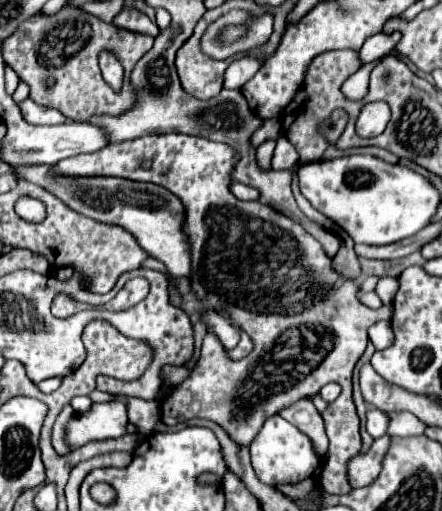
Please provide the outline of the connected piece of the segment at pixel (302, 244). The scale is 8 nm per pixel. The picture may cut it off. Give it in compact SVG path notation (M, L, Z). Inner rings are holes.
M160 134L110 144L94 154L66 158L52 166L52 174L70 178L118 176L128 180L154 182L176 194L186 206L186 232L190 234L192 242L194 266L192 288L198 292L208 308L228 314L230 320L246 330L254 342L252 354L242 360L218 358L220 362L216 370L194 370L194 376L178 384L172 394L162 402L162 422L166 426L174 426L180 420L206 418L220 424L238 444L248 446L252 438L260 432L268 416L274 416L280 408L290 406L298 398L318 394L324 384L336 382L342 386L342 394L325 409L326 418L323 420L330 446L322 464L326 466L326 492L348 494L352 486L346 474L346 464L350 458L358 456L362 448L360 420L352 400L352 370L368 346L368 328L378 320L390 320L392 308L382 306L380 310L372 310L364 306L358 300L360 288L356 280L342 276L332 266L332 258L322 250L322 244L298 222L278 214L276 210L270 210L270 206L264 206L260 202L244 202L234 198L234 194L230 194L230 176L234 172L234 166L236 152L228 144L188 134ZM286 362L294 362L296 366L282 368L282 364Z

